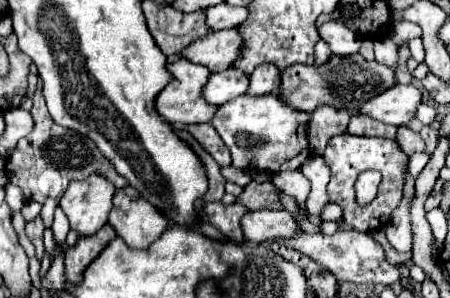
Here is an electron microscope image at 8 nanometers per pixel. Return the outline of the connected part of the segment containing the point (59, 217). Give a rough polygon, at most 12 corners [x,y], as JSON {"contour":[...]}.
{"contour":[[60,208],[50,226],[57,246],[66,240],[70,226]]}

